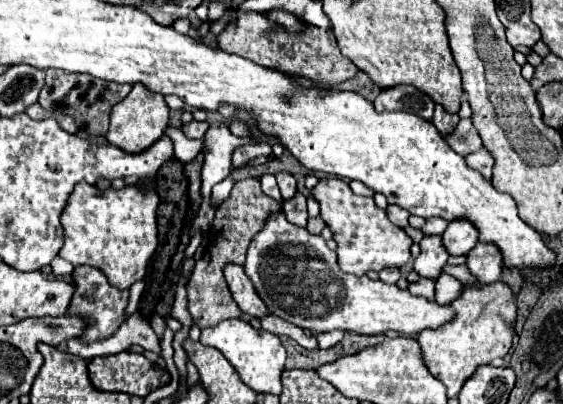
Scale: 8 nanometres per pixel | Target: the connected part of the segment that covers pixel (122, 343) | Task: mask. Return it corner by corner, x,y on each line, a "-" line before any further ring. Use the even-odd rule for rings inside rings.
137,312
131,314
125,320
125,324
111,338
93,344
79,344
77,340
69,340
67,352
77,354
85,360
91,360
97,356
111,356
111,354
119,354
123,350
129,350
131,344
139,344
145,350
151,350
161,356
161,342
157,340
153,328

